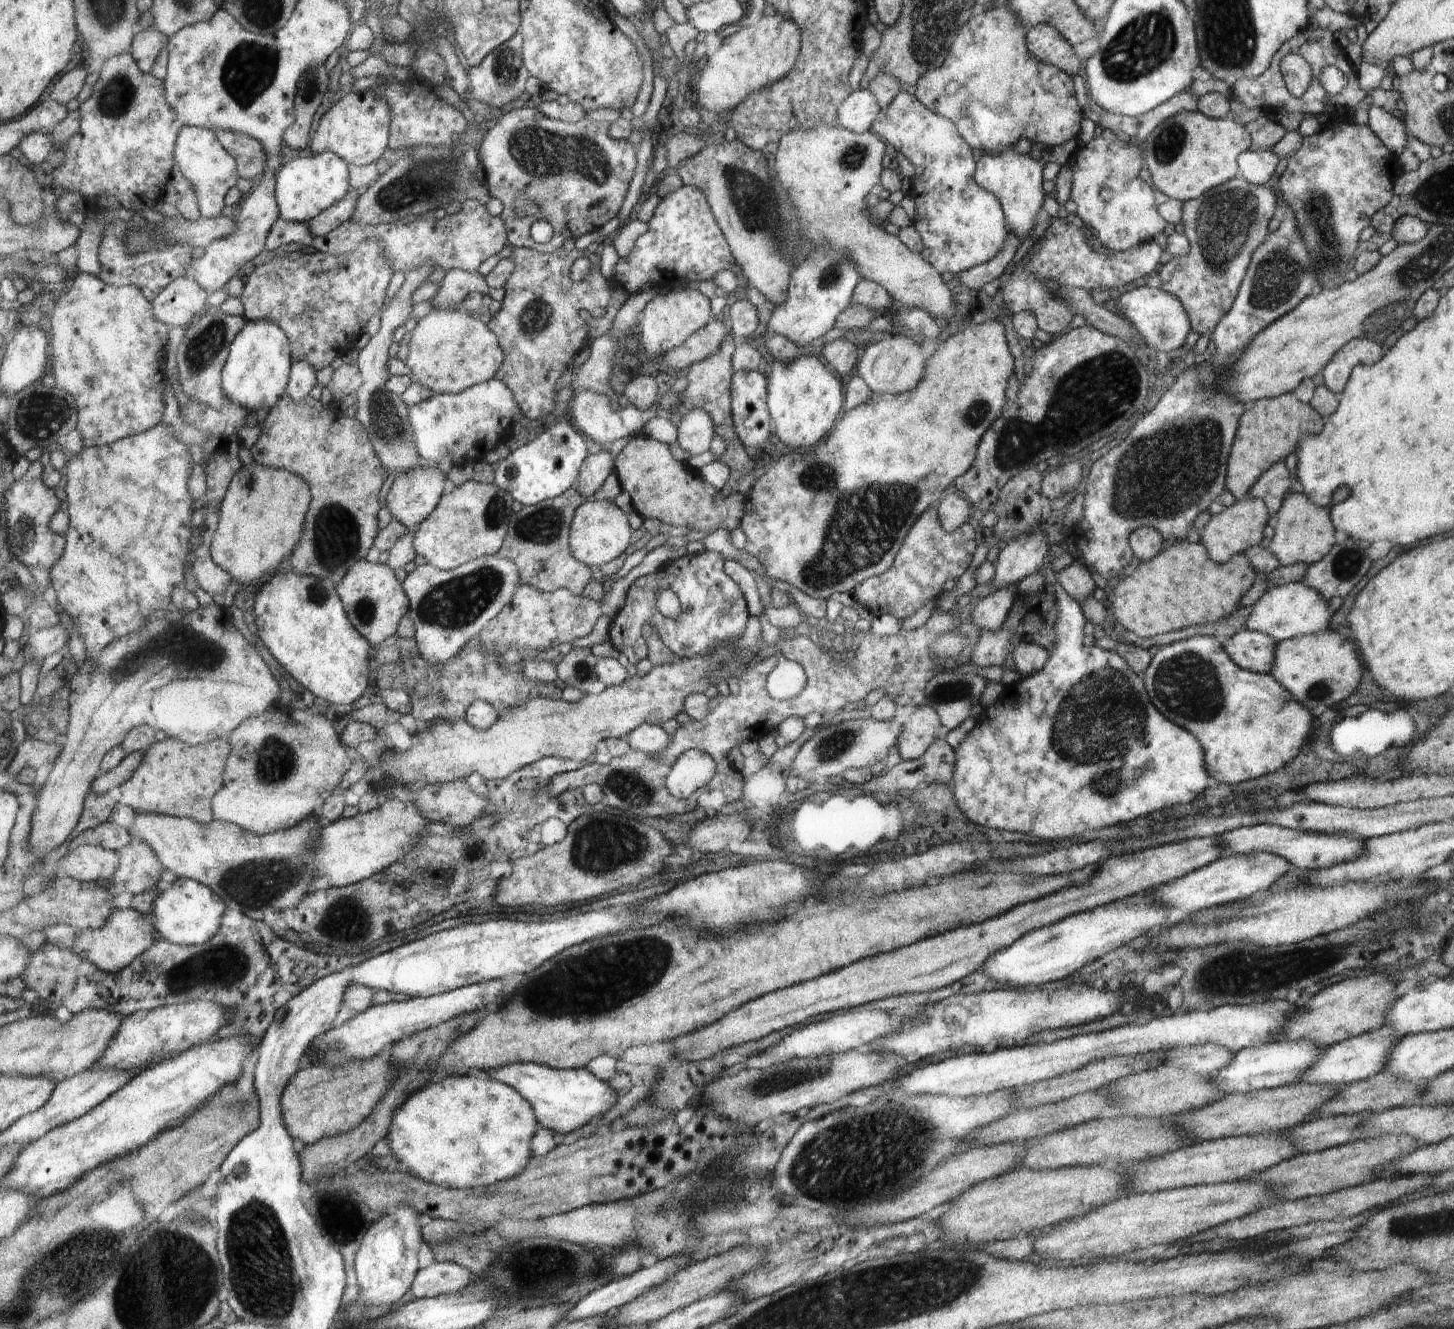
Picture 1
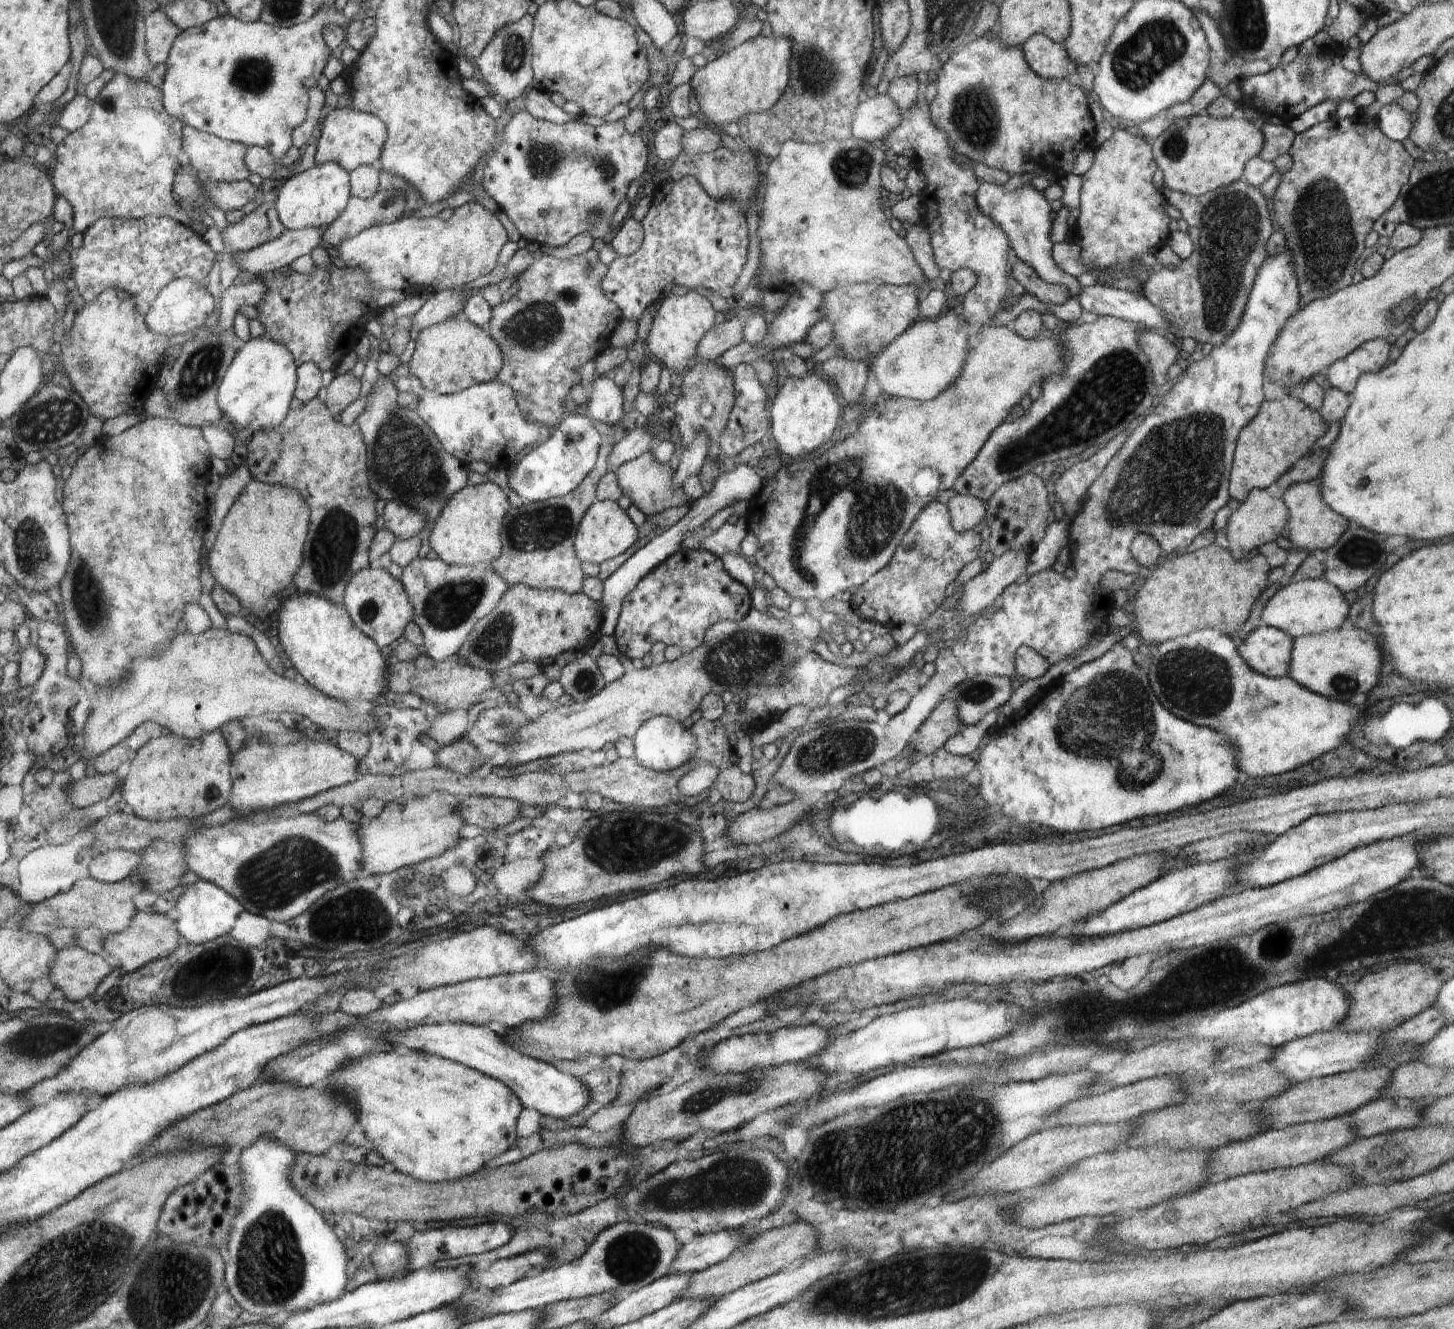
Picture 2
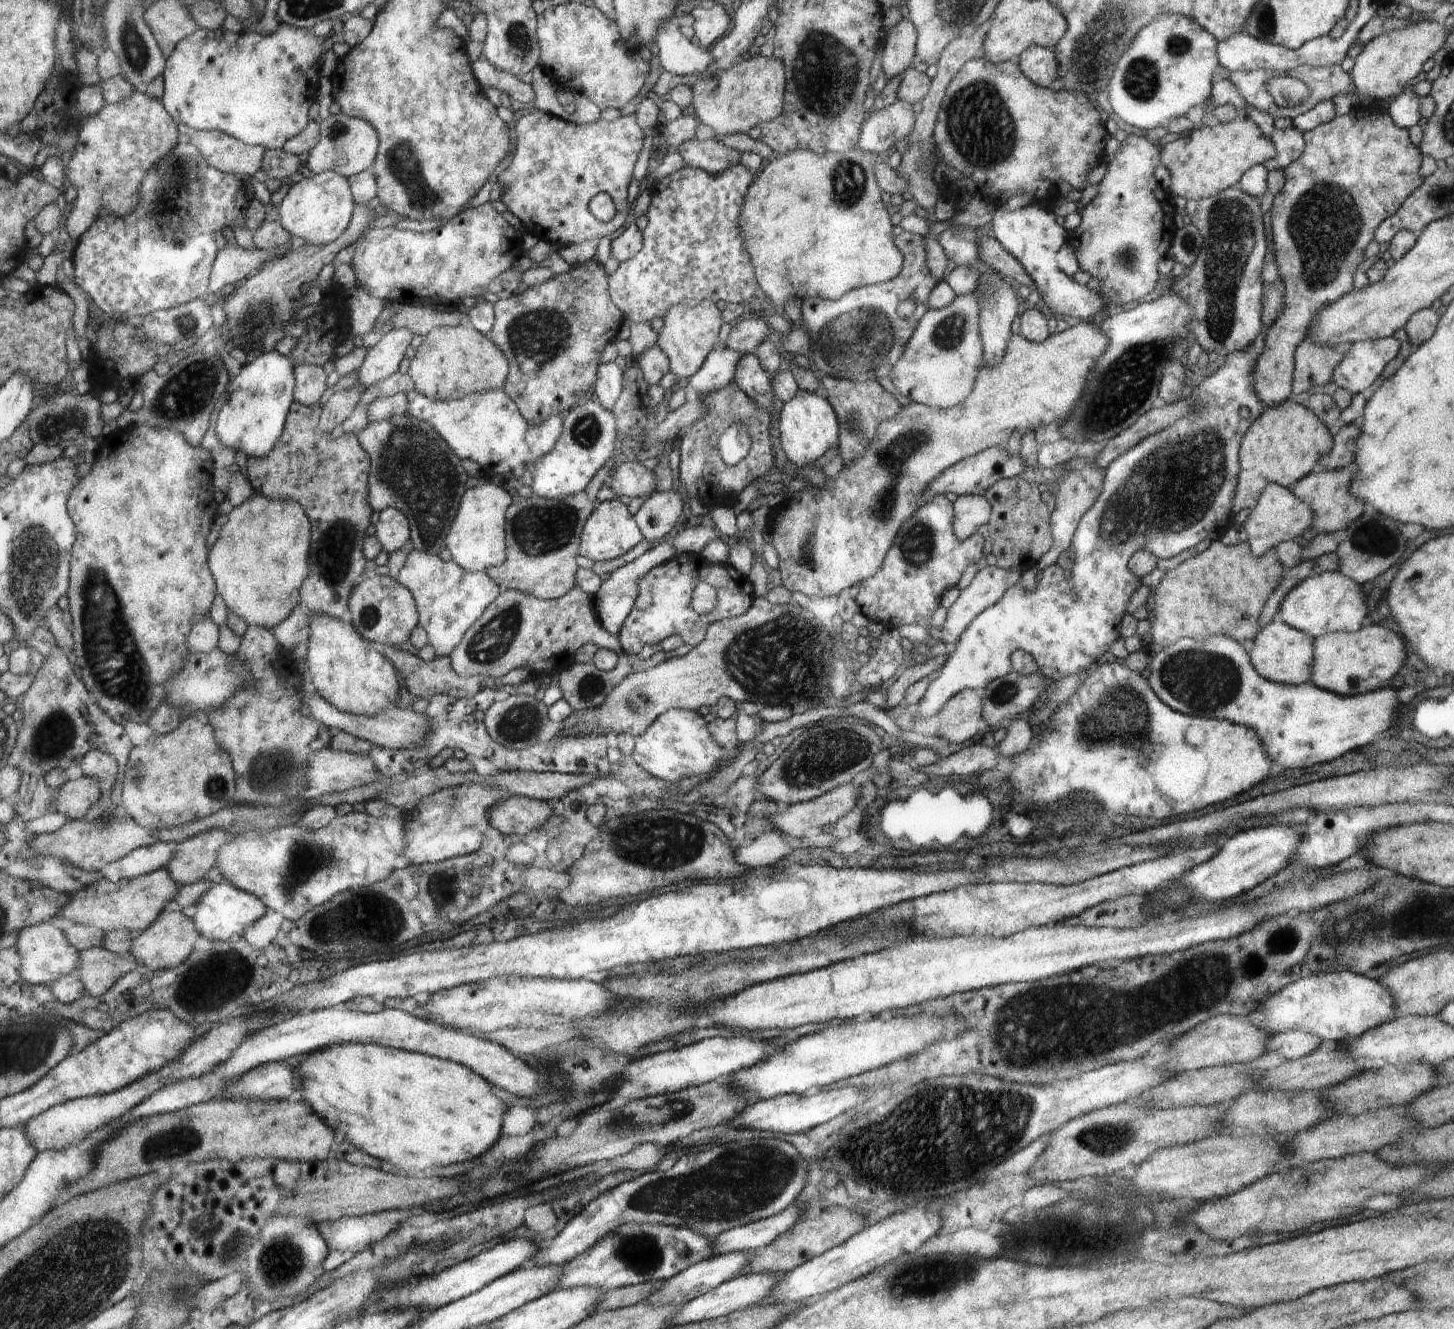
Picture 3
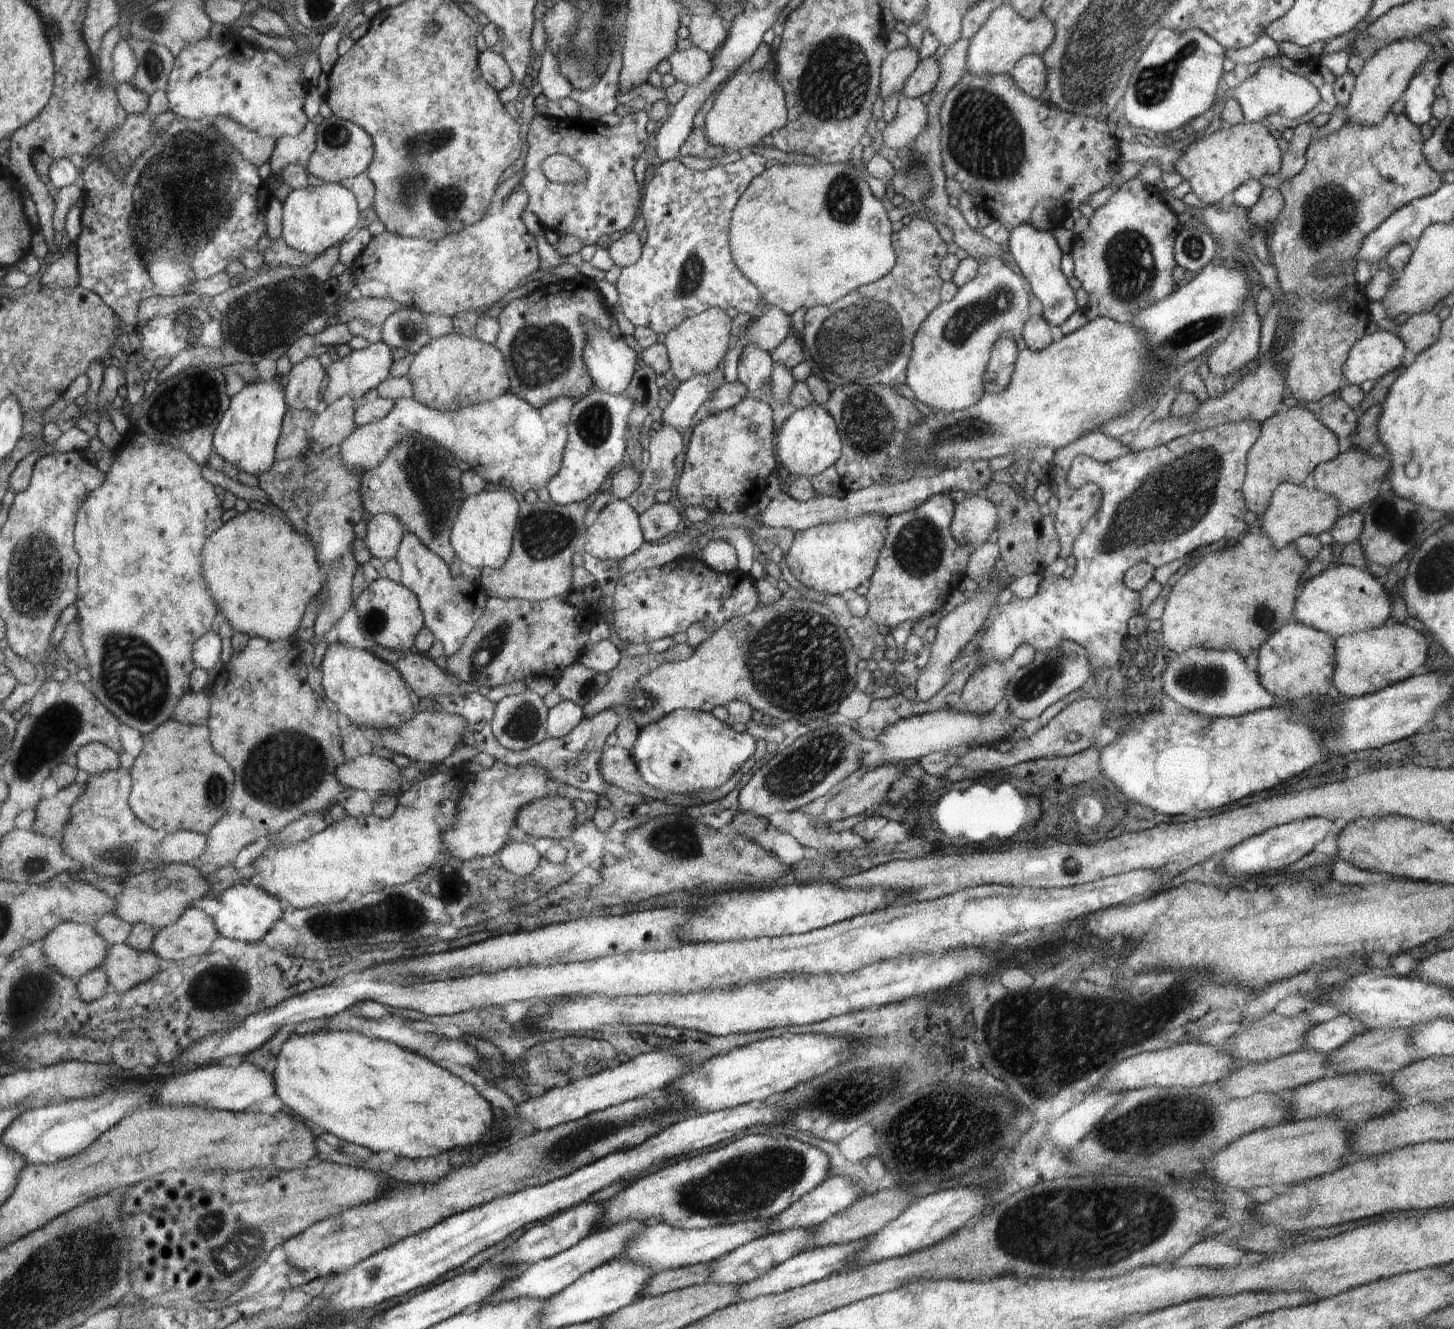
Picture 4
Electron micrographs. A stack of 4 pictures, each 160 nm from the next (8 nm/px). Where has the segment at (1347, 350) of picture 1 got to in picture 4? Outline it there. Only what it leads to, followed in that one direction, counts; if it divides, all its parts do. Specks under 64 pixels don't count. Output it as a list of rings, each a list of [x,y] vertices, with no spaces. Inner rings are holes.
[[[1372,328],[1350,349],[1342,367],[1343,377],[1350,385],[1382,378],[1404,366],[1405,344],[1393,332]]]

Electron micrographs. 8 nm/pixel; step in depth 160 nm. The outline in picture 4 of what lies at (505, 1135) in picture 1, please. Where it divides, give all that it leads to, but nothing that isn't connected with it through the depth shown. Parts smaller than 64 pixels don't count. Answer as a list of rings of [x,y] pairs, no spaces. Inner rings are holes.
[[[318,1029],[314,1032],[304,1034],[294,1034],[290,1036],[281,1046],[278,1054],[275,1055],[276,1063],[274,1066],[274,1088],[275,1094],[281,1098],[282,1102],[288,1104],[288,1110],[292,1111],[296,1116],[300,1116],[304,1122],[312,1122],[320,1128],[324,1128],[332,1137],[343,1138],[346,1142],[354,1142],[368,1148],[374,1153],[379,1152],[394,1152],[396,1156],[410,1156],[410,1158],[426,1158],[426,1156],[436,1156],[440,1152],[448,1152],[452,1148],[476,1142],[490,1126],[492,1122],[492,1110],[490,1110],[490,1103],[486,1102],[472,1086],[468,1083],[462,1082],[458,1076],[438,1068],[436,1064],[432,1064],[430,1059],[422,1055],[412,1054],[406,1052],[404,1047],[400,1045],[380,1040],[379,1038],[370,1038],[364,1036],[362,1033],[354,1031],[337,1031],[330,1029]]]

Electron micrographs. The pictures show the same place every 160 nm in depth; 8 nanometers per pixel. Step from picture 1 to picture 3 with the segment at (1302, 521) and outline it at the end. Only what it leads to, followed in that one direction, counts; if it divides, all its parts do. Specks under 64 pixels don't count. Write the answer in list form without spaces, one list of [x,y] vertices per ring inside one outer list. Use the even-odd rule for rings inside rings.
[[[1355,466],[1338,470],[1323,469],[1303,477],[1289,488],[1292,496],[1296,496],[1304,504],[1308,504],[1308,508],[1312,508],[1312,516],[1314,516],[1312,528],[1315,528],[1318,534],[1324,534],[1324,532],[1333,535],[1342,534],[1352,522],[1363,516],[1365,504],[1350,494],[1352,476],[1356,476]]]

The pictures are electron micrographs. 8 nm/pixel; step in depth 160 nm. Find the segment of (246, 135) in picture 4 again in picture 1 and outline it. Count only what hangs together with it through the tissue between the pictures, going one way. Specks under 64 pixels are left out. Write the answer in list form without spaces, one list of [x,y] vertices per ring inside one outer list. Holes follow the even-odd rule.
[[[183,126],[175,147],[175,164],[190,184],[194,186],[194,194],[198,197],[201,216],[204,218],[223,217],[222,210],[226,205],[226,197],[235,187],[238,178],[238,166],[235,158],[223,148],[215,132],[198,126]]]

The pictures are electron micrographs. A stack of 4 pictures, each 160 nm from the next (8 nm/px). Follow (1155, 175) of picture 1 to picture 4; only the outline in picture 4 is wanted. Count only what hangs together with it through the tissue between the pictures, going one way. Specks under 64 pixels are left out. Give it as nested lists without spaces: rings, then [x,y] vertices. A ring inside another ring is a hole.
[[[1242,122],[1229,129],[1222,128],[1214,134],[1198,139],[1184,148],[1183,155],[1176,162],[1176,170],[1183,180],[1188,180],[1191,192],[1194,192],[1204,205],[1218,205],[1228,199],[1242,183],[1248,179],[1260,180],[1264,175],[1275,175],[1280,172],[1282,151],[1278,148],[1276,139],[1270,134],[1265,123]]]

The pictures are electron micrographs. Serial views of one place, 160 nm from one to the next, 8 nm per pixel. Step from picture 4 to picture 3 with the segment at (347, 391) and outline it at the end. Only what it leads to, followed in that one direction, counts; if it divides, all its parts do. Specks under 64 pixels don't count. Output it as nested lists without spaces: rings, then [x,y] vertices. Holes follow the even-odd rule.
[[[394,328],[384,334],[382,340],[368,350],[363,366],[358,368],[358,383],[370,388],[399,371],[413,336],[414,332],[408,328]]]

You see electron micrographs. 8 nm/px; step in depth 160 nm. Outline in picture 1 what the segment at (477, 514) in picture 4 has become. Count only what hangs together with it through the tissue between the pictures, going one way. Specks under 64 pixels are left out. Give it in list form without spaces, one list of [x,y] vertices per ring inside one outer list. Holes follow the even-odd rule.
[[[467,481],[461,486],[456,486],[449,494],[444,494],[439,501],[439,506],[425,519],[418,528],[414,529],[414,540],[412,546],[416,554],[423,556],[427,564],[434,568],[450,571],[479,559],[483,555],[496,555],[503,546],[506,536],[506,524],[512,512],[512,496],[506,490],[500,490],[495,484],[477,483]]]

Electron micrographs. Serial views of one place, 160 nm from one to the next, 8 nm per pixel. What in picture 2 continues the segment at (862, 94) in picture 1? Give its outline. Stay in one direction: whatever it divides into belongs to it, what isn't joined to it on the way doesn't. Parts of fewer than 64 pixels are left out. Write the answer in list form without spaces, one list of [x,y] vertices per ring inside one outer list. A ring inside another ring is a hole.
[[[870,92],[870,97],[855,112],[855,137],[869,143],[883,141],[900,124],[901,114],[890,95]]]

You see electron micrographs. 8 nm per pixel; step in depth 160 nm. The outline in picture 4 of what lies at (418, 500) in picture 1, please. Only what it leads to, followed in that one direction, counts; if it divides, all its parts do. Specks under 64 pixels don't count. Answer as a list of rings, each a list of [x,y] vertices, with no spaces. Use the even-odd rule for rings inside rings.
[[[380,513],[367,522],[364,544],[371,556],[376,556],[385,562],[394,559],[402,542],[404,528],[398,517]]]

